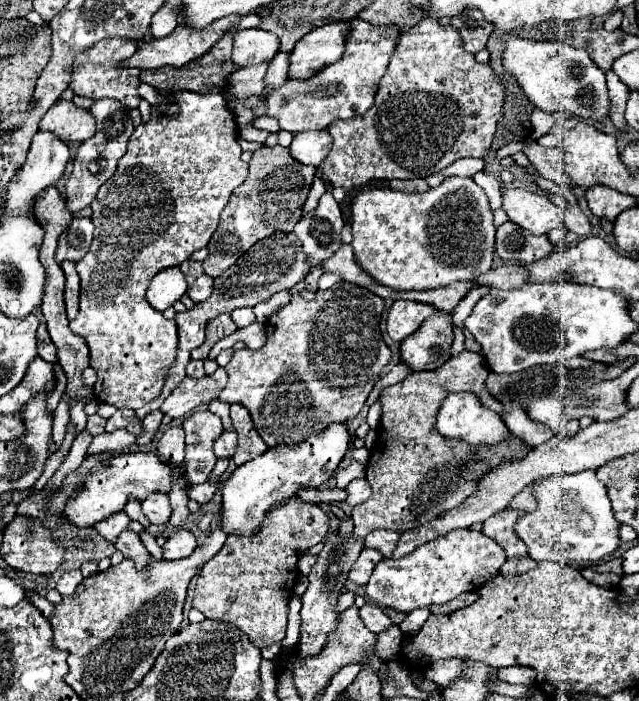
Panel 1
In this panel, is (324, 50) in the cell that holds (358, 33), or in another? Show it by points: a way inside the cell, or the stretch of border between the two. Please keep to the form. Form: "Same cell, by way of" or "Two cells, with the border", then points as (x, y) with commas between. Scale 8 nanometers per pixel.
Two cells, with the border (289, 78), (291, 80), (307, 81), (322, 71), (323, 68), (338, 61), (342, 53), (344, 53), (349, 22)

